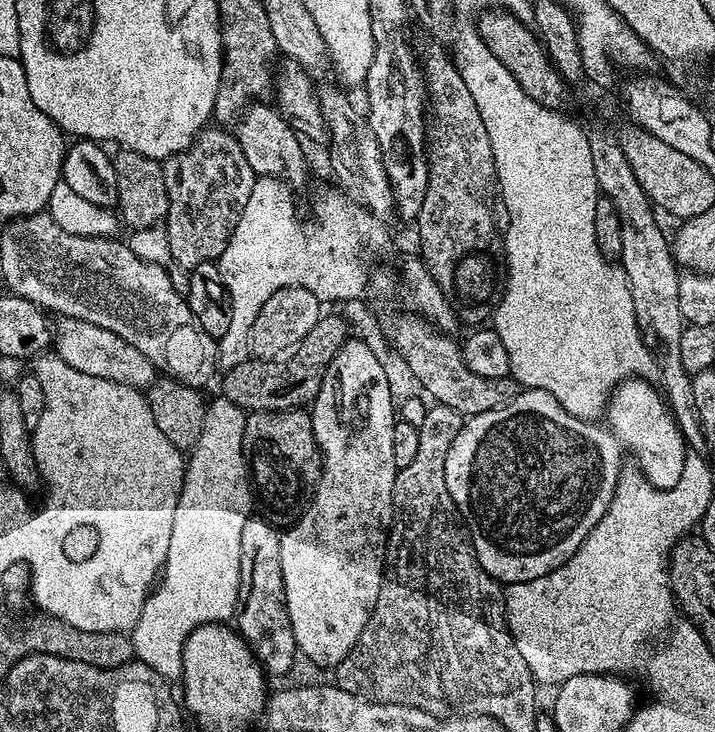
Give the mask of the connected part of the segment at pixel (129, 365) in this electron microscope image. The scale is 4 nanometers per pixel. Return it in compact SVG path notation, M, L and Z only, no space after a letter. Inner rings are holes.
M60 316L55 321L54 352L66 362L66 366L74 366L74 370L82 370L82 374L94 374L94 378L122 382L122 386L147 390L158 379L158 369L142 350L138 350L138 346L130 346L130 342L118 338L114 330L102 330L102 326L94 326L94 322L73 316Z

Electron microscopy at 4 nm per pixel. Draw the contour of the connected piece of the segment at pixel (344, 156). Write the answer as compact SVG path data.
M332 88L319 89L322 118L328 123L328 140L332 149L328 156L332 159L332 172L341 184L343 194L361 204L379 218L392 216L394 201L390 178L386 174L386 166L382 162L382 146L378 146L378 138L374 138L374 130L370 130L367 119L356 113L354 105L348 101L344 92L335 92Z

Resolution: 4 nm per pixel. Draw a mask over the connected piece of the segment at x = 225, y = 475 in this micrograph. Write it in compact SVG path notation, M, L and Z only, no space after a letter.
M209 399L204 409L202 430L198 442L190 449L186 460L184 481L174 510L174 526L170 530L170 550L158 583L148 593L142 614L130 633L135 659L158 670L164 679L176 682L183 677L184 643L188 635L203 624L231 621L240 602L240 559L242 530L253 515L254 488L250 483L248 457L244 451L244 431L248 417L234 402Z

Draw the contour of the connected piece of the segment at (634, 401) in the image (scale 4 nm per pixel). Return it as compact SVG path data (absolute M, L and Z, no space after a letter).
M639 378L624 381L609 399L607 420L608 428L604 422L578 418L541 388L517 391L506 406L465 419L464 428L454 438L454 446L450 446L450 454L446 454L446 490L450 490L450 498L454 498L456 510L472 537L482 570L501 585L542 578L558 570L578 551L614 498L620 469L625 463L624 448L640 459L639 467L655 488L672 488L684 475L690 449L684 443L672 409L653 381Z

